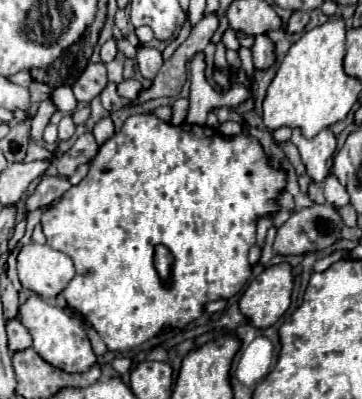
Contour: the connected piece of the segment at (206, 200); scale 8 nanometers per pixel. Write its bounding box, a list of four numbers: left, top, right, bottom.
[42,114,286,352]

